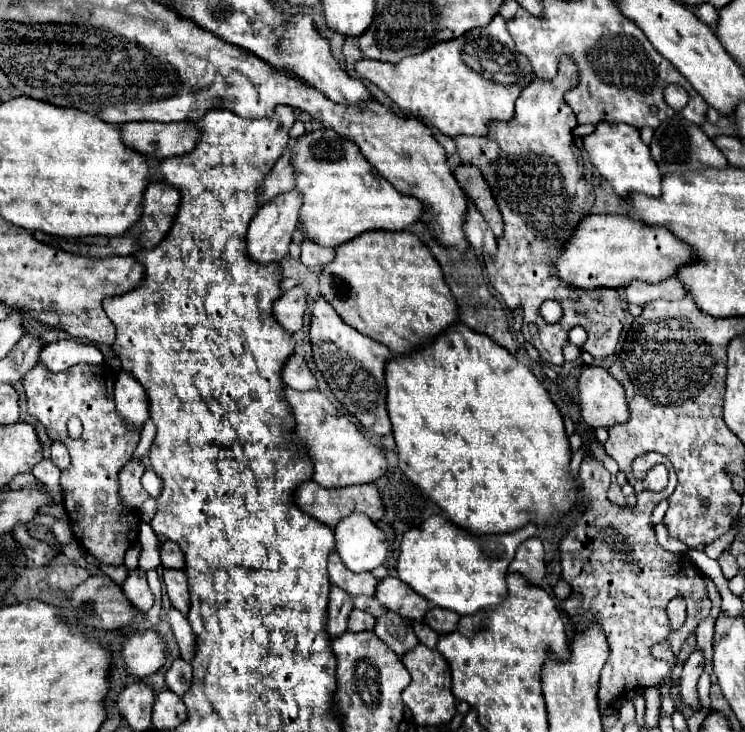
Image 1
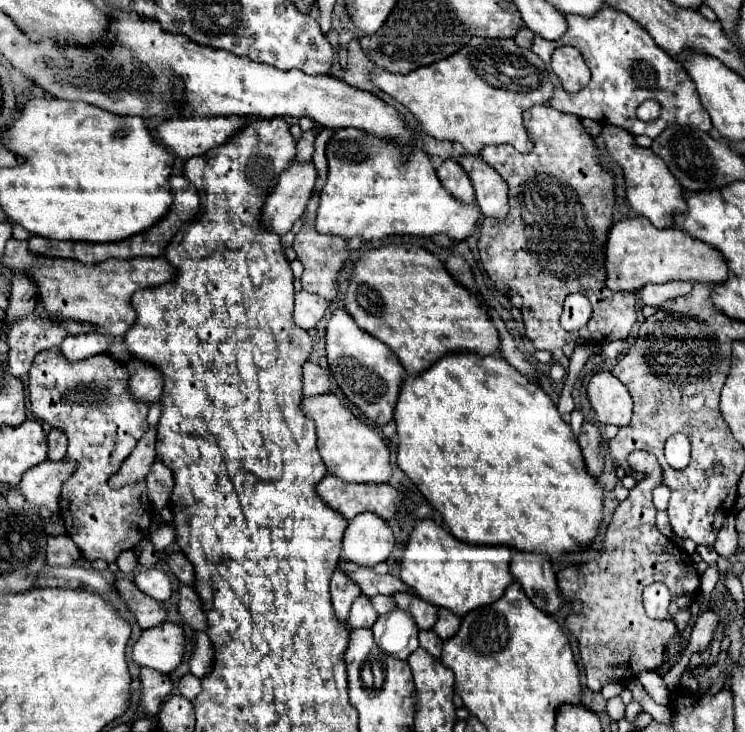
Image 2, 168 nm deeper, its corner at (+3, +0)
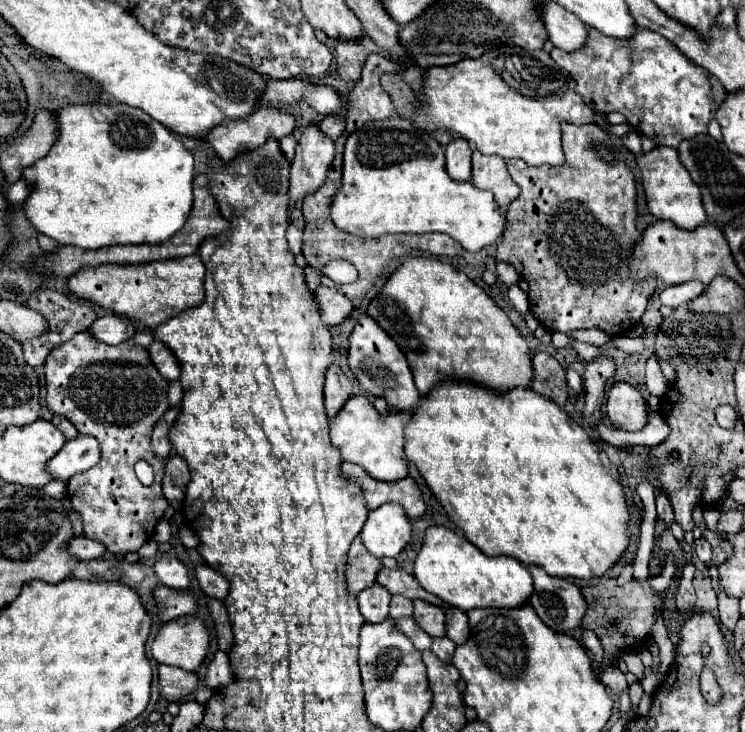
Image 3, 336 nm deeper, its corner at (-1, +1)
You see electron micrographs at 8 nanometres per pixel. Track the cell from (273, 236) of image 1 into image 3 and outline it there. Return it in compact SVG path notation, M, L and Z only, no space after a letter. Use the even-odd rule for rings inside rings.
M315 125L307 127L299 139L295 157L291 161L287 195L293 205L297 201L303 201L307 195L315 193L323 185L333 157L335 157L333 141L319 133Z

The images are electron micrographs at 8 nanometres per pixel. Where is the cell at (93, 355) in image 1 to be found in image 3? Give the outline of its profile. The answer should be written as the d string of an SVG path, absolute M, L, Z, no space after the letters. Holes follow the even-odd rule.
M107 313L107 315L99 317L97 321L93 321L93 325L87 331L91 333L91 337L95 337L101 343L119 345L119 343L133 337L135 325L125 317L117 317L113 313Z

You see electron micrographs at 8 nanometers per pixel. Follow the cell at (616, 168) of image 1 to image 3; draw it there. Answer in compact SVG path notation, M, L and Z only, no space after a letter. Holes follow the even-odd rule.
M655 147L653 151L641 153L635 159L641 169L641 185L645 191L647 207L657 219L673 221L679 229L687 229L687 231L707 223L707 213L701 203L701 191L691 181L681 161L677 161L677 151L673 147Z

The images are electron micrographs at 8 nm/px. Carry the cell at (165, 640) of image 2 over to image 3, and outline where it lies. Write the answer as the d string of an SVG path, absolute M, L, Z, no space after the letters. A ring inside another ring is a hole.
M183 615L161 625L151 655L157 663L195 671L209 649L209 633L199 617Z

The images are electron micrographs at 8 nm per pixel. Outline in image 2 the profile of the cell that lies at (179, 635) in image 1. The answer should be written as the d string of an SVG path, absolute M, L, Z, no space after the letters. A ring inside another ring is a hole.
M197 632L197 634L195 634L193 654L191 654L191 660L189 660L191 674L197 676L199 680L205 678L205 676L211 672L213 654L215 654L215 650L213 650L213 644L211 644L209 636L203 634L203 632Z

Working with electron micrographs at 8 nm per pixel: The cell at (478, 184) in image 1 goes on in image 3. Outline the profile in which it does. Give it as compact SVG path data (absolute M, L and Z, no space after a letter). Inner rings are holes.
M473 151L473 179L471 183L479 189L487 189L495 195L497 205L501 209L507 209L517 197L519 187L509 177L505 169L505 161L497 155L483 155Z

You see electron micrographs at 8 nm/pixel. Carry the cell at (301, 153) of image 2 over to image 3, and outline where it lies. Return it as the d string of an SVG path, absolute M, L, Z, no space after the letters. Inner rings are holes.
M329 115L323 121L319 121L317 127L321 129L321 133L325 133L325 137L335 141L341 135L343 127L345 127L345 117L343 115Z

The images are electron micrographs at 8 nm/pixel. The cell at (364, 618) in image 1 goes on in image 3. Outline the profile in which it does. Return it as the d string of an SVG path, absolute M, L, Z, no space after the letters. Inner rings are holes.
M373 583L369 589L361 591L357 601L359 601L359 611L365 617L365 621L379 623L379 621L385 621L389 617L391 595L379 583Z

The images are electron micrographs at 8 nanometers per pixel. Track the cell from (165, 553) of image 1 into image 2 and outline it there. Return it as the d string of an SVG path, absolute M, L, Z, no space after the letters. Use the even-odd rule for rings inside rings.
M181 552L169 554L169 556L167 556L167 564L169 564L171 572L181 580L181 584L185 584L185 586L193 586L195 570L193 570L193 564L185 558L185 554L181 554Z

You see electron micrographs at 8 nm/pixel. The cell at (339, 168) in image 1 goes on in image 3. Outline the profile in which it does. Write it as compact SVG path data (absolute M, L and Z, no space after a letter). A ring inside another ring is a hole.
M397 117L397 121L381 121L379 127L375 123L367 123L363 129L357 129L347 137L345 153L343 153L343 179L341 179L341 187L337 189L337 193L333 197L333 203L331 203L331 219L333 219L337 229L341 229L345 233L351 233L351 235L357 235L357 237L381 237L381 235L387 235L387 233L433 233L433 231L439 231L439 233L451 235L467 251L479 251L485 245L491 245L505 231L505 217L503 217L501 209L497 207L497 203L493 199L493 193L481 191L473 183L453 181L445 171L443 147L425 129L419 129L411 121L401 119L401 117Z

